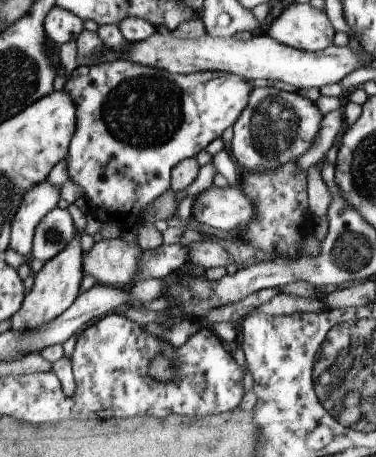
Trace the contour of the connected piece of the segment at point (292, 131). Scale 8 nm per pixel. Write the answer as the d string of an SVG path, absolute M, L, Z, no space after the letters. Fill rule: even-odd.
M274 87L254 88L249 93L246 107L231 125L233 136L228 148L229 155L234 157L234 161L245 171L273 170L282 166L283 163L294 162L309 149L311 139L315 138L316 132L319 130L319 121L323 113L322 109L315 106L315 102L311 102L295 92L283 92Z

